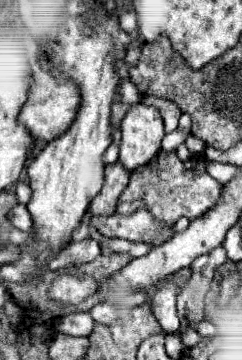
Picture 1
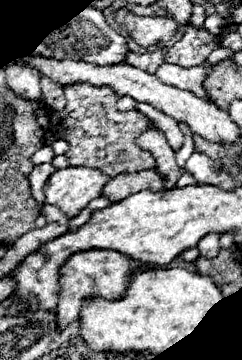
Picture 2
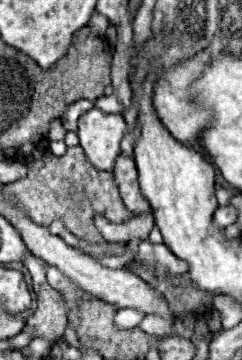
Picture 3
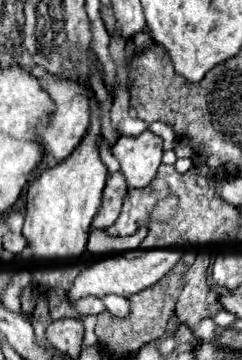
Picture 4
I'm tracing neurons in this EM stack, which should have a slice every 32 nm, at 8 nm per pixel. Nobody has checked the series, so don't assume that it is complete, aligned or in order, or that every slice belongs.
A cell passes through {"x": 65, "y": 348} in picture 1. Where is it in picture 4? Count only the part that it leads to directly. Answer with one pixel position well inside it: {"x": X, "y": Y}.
{"x": 67, "y": 336}

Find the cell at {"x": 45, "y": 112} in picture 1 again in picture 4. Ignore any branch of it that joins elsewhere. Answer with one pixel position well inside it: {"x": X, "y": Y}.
{"x": 73, "y": 102}

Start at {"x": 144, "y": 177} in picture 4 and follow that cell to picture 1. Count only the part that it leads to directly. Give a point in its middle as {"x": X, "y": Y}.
{"x": 142, "y": 131}

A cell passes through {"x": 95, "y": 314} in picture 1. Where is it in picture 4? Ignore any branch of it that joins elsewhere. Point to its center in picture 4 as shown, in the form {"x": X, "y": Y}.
{"x": 117, "y": 306}

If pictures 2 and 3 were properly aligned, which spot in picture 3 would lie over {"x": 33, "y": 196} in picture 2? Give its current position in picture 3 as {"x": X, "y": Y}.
{"x": 84, "y": 98}

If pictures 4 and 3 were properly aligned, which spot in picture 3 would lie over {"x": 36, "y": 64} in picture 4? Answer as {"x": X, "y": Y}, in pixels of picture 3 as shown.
{"x": 204, "y": 50}

